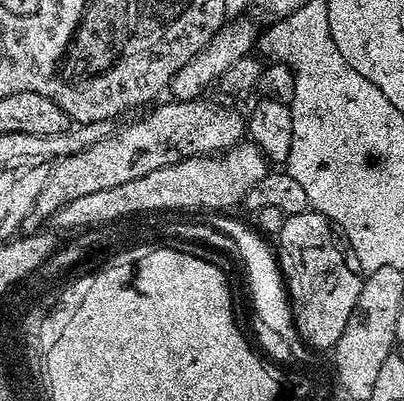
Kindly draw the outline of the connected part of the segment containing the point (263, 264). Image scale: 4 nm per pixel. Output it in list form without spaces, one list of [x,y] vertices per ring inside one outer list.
[[[223,213],[214,214],[211,217],[211,223],[219,232],[229,237],[235,245],[237,255],[245,271],[249,297],[255,313],[253,314],[254,318],[268,326],[283,339],[290,341],[293,355],[295,357],[301,356],[302,351],[305,351],[305,345],[302,340],[298,339],[296,333],[291,304],[288,301],[286,287],[283,286],[283,275],[280,273],[274,248],[251,225],[249,227],[247,224],[229,216]]]

